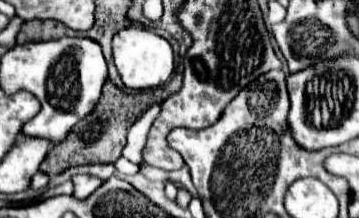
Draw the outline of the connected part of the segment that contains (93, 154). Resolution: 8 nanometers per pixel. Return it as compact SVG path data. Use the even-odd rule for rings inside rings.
M174 72L174 76L158 86L158 88L150 88L150 90L140 90L140 92L124 92L120 88L116 88L110 80L104 84L104 92L102 98L98 100L96 108L88 114L88 118L80 120L80 124L76 124L76 128L72 128L72 132L68 132L68 136L54 144L48 152L48 156L44 158L44 164L40 166L42 172L46 172L48 176L56 176L60 172L64 172L70 166L80 166L80 164L114 164L120 154L122 148L126 144L126 132L128 128L154 104L164 102L168 96L172 96L174 92L178 92L182 86L182 72Z

